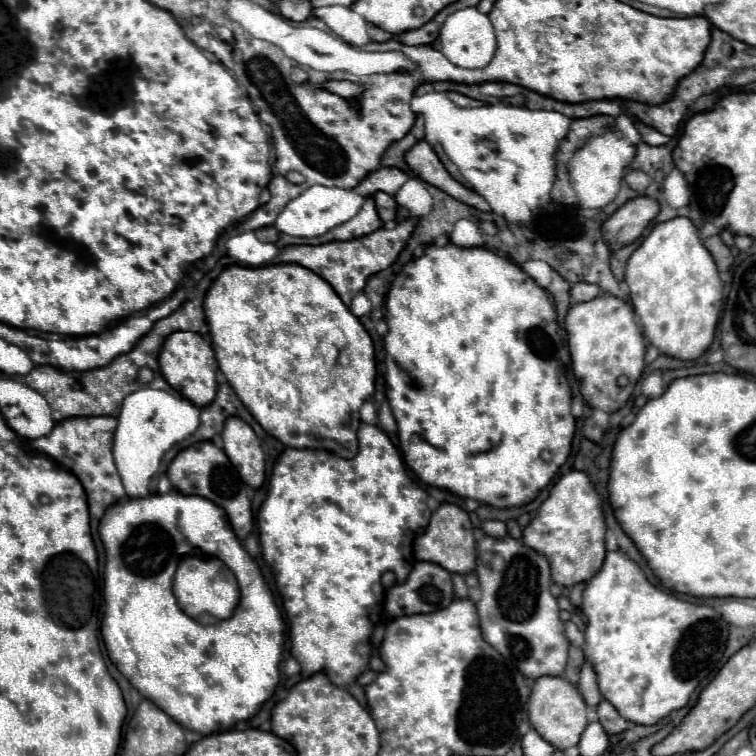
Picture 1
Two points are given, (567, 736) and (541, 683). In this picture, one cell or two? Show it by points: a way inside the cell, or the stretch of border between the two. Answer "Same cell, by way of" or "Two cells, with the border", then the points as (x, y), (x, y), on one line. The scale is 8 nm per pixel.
Same cell, by way of (558, 733)

